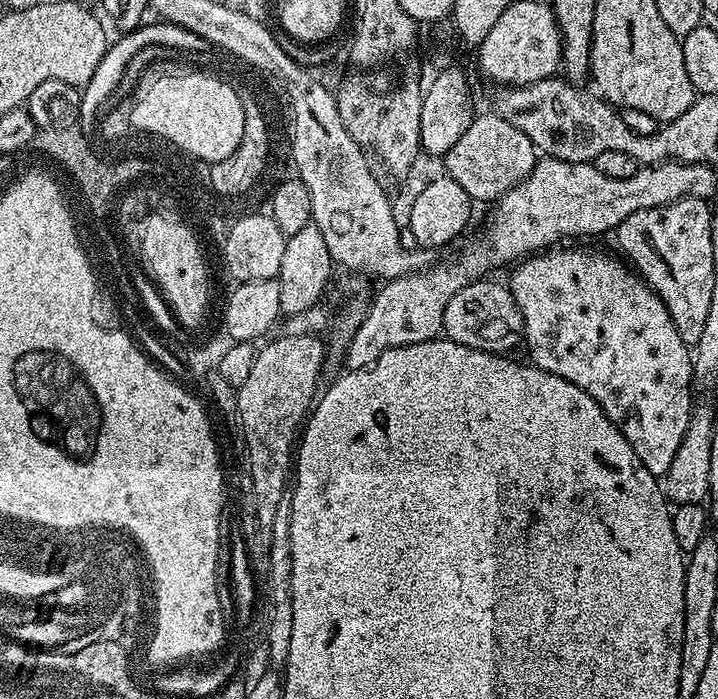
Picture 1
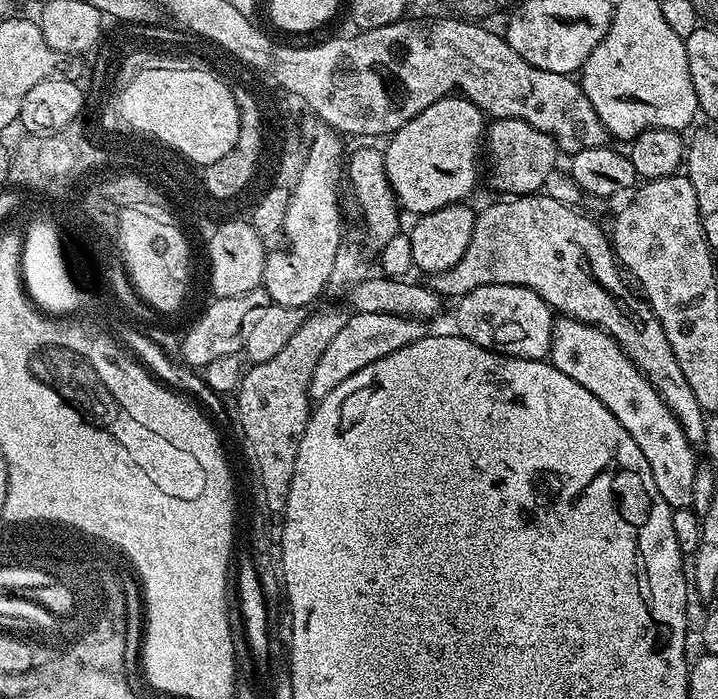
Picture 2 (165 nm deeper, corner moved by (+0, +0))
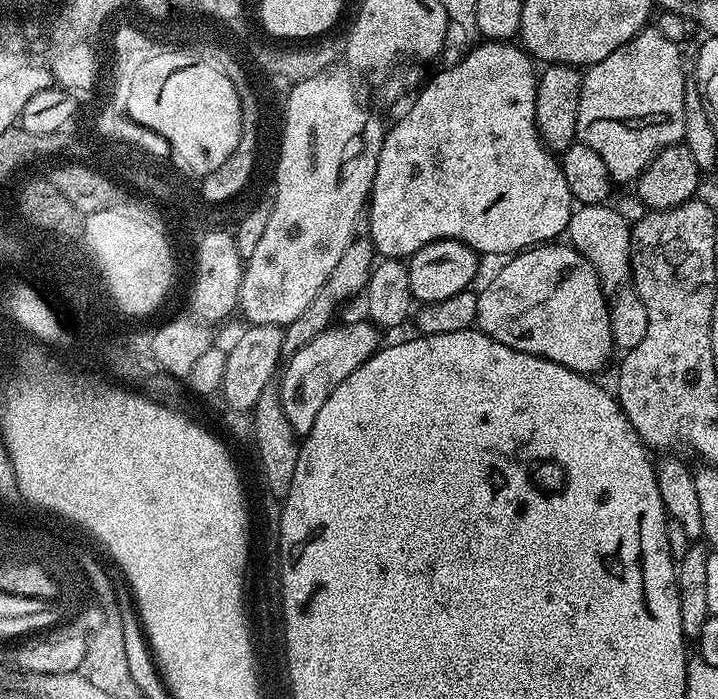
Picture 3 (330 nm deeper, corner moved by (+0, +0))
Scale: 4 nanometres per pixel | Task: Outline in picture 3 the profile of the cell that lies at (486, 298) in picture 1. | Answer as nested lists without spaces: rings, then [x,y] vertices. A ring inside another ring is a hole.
[[[549,242],[523,252],[517,252],[505,264],[508,265],[506,265],[484,289],[479,289],[478,314],[476,315],[475,327],[479,329],[479,331],[487,334],[490,338],[502,342],[502,346],[510,346],[510,350],[522,350],[526,354],[541,356],[550,362],[561,364],[575,372],[596,374],[592,372],[602,371],[603,368],[607,366],[608,359],[611,358],[612,352],[614,353],[611,336],[611,314],[609,312],[609,297],[601,287],[599,275],[595,269],[592,268],[591,262],[584,258],[582,254],[568,242]]]

